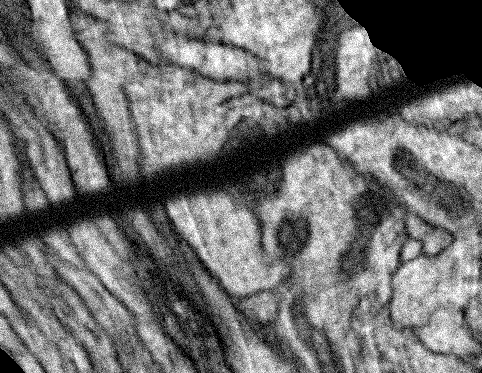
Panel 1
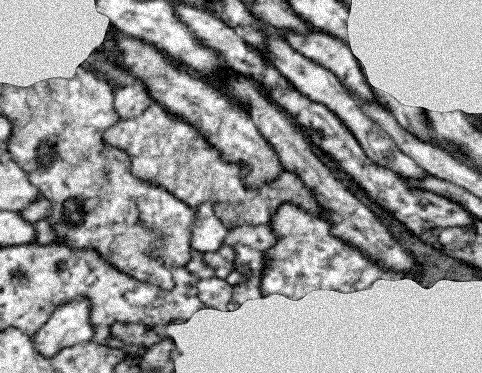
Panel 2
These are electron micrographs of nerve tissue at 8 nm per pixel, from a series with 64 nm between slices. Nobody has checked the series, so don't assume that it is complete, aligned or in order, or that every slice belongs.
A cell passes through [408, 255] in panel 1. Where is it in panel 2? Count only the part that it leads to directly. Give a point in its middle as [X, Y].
[38, 210]

